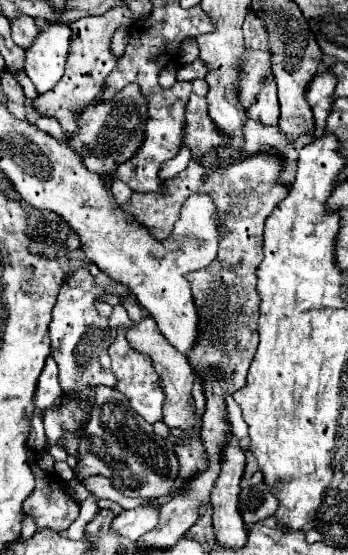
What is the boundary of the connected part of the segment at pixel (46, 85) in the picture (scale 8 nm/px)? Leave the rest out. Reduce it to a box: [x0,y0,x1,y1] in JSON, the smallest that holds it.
[24,22,72,94]

